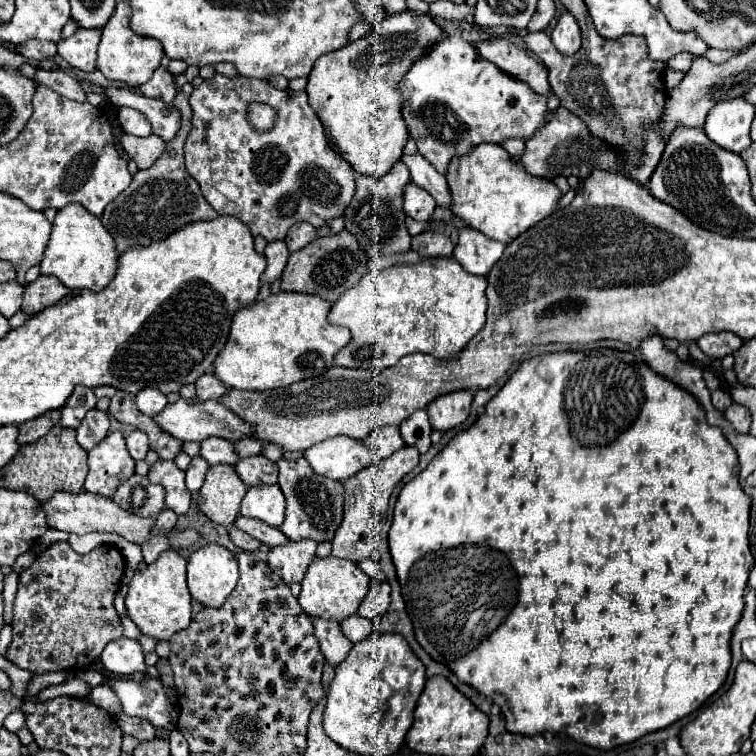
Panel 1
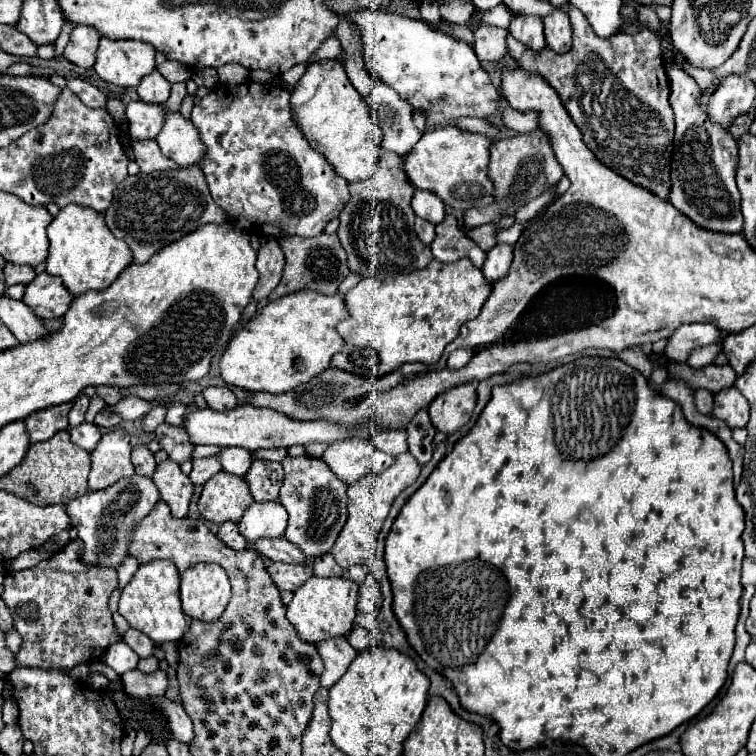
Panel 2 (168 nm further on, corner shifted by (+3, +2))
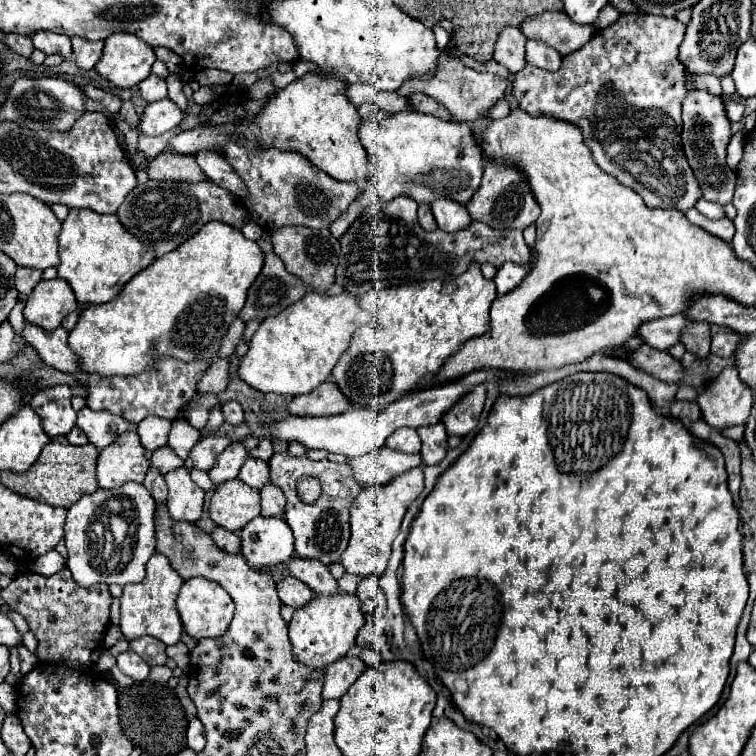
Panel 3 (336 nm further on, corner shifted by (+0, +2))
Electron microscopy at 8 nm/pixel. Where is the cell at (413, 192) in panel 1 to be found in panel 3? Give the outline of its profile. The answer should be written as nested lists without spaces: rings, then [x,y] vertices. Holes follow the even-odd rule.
[[[451,199],[435,201],[431,205],[431,211],[435,215],[437,227],[447,231],[447,233],[457,233],[457,231],[461,231],[473,223],[467,207],[459,205],[457,201],[451,201]]]

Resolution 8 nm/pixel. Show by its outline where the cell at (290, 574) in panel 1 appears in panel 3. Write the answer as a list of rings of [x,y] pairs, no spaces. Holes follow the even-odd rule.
[[[285,577],[283,581],[279,581],[277,583],[277,593],[279,593],[283,605],[289,605],[293,609],[305,607],[315,597],[311,593],[311,589],[305,583],[297,581],[295,577]]]

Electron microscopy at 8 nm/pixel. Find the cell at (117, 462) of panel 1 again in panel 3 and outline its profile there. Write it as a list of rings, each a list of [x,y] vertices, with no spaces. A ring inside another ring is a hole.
[[[127,431],[119,439],[99,453],[97,461],[97,479],[99,487],[113,489],[121,487],[127,481],[143,483],[145,473],[149,471],[149,459],[139,441],[137,431]]]

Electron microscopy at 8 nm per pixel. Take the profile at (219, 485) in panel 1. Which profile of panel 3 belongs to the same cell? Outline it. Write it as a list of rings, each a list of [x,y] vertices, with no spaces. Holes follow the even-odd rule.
[[[239,479],[217,485],[209,505],[209,517],[219,527],[235,533],[259,517],[259,513],[259,491],[249,489],[249,485]]]

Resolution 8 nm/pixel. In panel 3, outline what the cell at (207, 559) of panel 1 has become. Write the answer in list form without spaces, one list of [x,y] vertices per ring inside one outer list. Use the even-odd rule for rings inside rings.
[[[203,577],[187,579],[177,597],[177,613],[181,617],[183,631],[193,641],[199,641],[205,637],[223,637],[233,619],[233,611],[235,611],[235,603],[233,603],[231,595],[215,581],[205,581]]]

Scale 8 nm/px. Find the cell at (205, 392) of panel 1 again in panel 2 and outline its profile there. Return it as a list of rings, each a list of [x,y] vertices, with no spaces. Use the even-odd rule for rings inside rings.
[[[206,387],[202,391],[202,397],[206,399],[208,407],[218,409],[218,411],[226,411],[226,409],[234,409],[238,405],[236,395],[228,389],[228,387]]]

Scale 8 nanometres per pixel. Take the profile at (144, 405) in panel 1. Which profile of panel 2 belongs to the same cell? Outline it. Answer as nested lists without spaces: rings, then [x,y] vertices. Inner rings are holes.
[[[164,405],[152,407],[152,409],[146,413],[144,429],[146,429],[146,431],[154,431],[154,429],[164,421],[164,415],[166,415],[166,407],[164,407]]]

